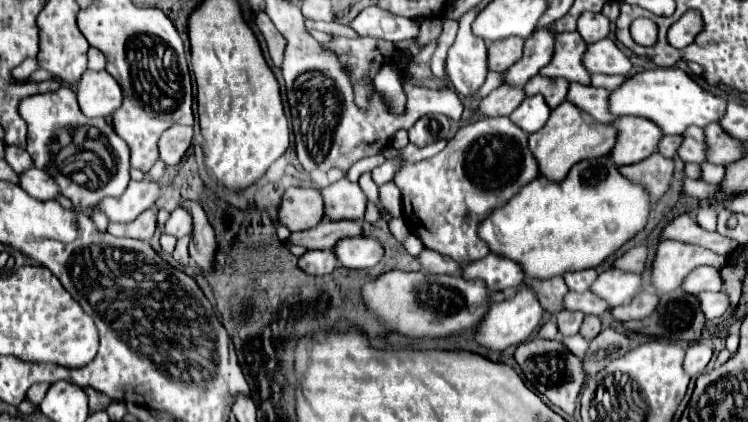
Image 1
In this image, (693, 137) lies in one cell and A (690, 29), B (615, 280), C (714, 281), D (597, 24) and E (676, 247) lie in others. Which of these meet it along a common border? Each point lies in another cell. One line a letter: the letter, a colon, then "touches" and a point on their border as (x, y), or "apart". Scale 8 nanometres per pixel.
A: apart
B: apart
C: apart
D: apart
E: apart

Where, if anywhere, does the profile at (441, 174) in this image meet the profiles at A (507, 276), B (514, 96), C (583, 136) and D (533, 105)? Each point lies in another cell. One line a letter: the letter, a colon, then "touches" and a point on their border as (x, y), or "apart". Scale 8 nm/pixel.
A: touches (477, 259)
B: touches (493, 116)
C: touches (533, 155)
D: touches (517, 125)

